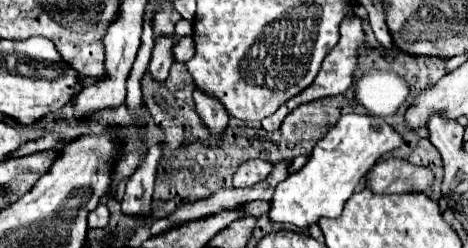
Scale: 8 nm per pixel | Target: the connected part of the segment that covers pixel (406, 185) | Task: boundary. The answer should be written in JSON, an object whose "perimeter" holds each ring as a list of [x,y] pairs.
{"perimeter":[[[390,158],[378,162],[366,176],[366,188],[376,194],[404,194],[426,192],[434,182],[434,174],[428,168],[414,166],[408,160]]]}

